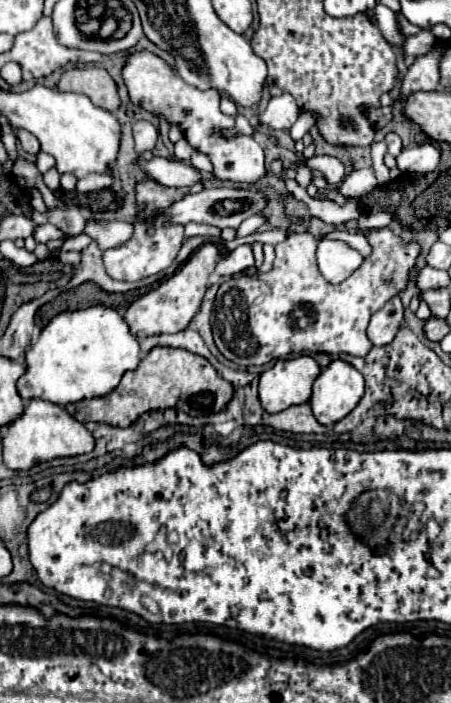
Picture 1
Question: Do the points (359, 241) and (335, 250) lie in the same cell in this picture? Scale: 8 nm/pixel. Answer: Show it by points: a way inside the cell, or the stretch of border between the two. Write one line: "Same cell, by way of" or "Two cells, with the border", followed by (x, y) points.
Two cells, with the border (326, 236), (326, 238), (332, 240), (344, 241), (352, 248), (357, 249), (366, 258)

